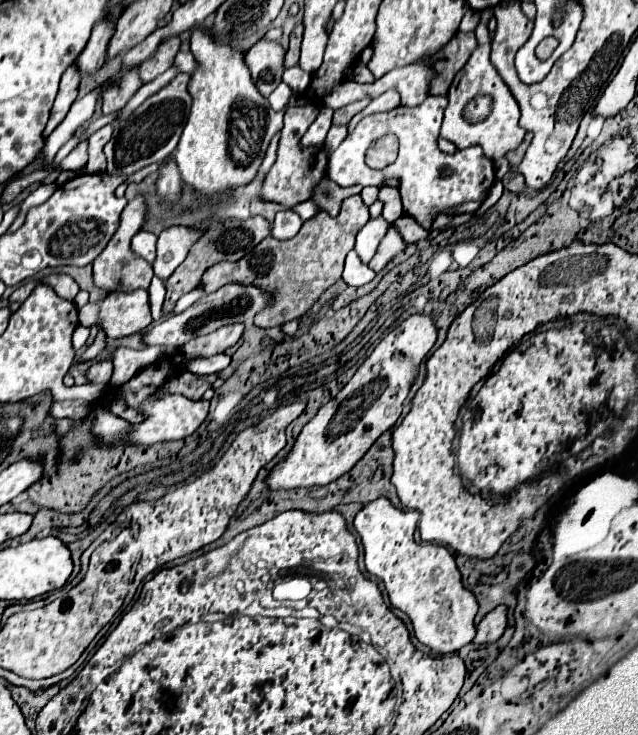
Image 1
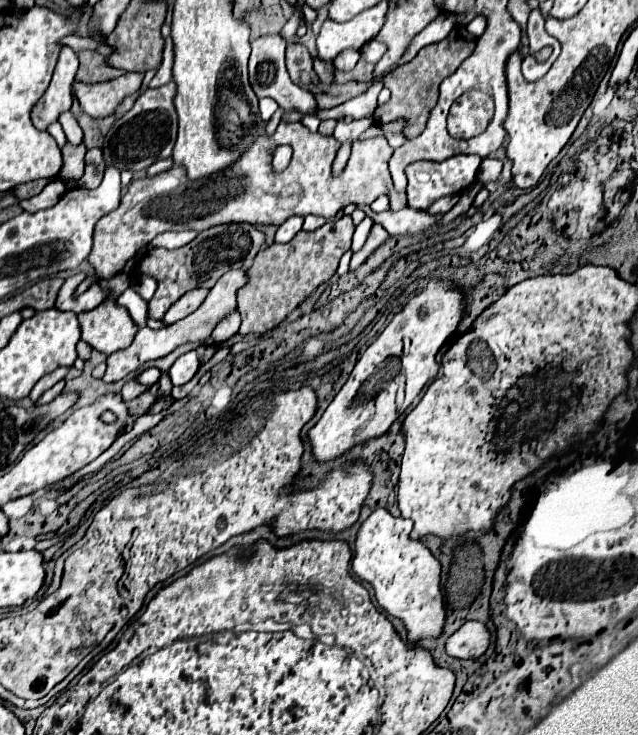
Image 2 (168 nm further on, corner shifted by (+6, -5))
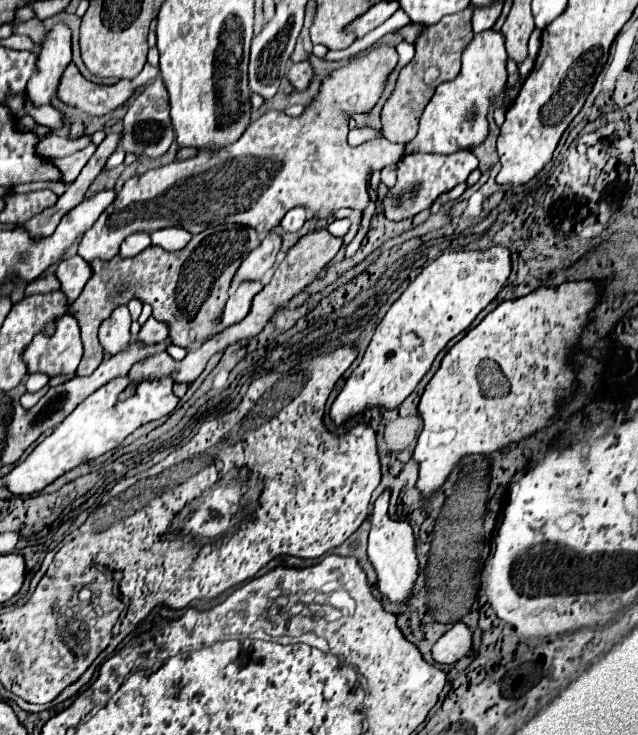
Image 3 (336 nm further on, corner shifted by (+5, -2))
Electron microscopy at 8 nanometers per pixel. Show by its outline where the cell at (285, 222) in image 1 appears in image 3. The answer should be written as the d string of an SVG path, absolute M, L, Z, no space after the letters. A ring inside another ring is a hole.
M292 208L292 210L286 212L286 216L282 220L282 228L286 232L296 232L296 230L300 230L304 226L306 220L308 220L306 208Z

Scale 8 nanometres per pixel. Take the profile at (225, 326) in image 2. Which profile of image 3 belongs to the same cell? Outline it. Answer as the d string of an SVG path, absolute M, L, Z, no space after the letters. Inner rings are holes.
M248 280L242 282L240 286L236 286L230 292L230 298L226 302L226 310L224 310L224 318L222 324L224 326L232 326L236 322L240 322L242 318L246 318L246 314L250 312L250 304L252 298L264 288L264 284L260 280Z

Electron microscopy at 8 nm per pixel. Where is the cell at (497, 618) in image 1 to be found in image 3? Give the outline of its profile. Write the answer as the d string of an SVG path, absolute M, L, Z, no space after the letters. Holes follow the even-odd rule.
M454 624L438 642L432 646L432 658L438 664L454 664L462 656L466 656L472 648L472 632L466 624Z

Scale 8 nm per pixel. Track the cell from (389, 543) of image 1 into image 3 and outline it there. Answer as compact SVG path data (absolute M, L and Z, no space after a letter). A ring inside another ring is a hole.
M384 492L374 502L372 510L372 530L368 538L368 558L376 570L378 576L378 590L390 600L390 602L406 602L406 598L412 592L412 586L418 576L418 558L416 558L416 546L414 546L414 534L408 522L392 520L388 516L388 498L390 494Z

